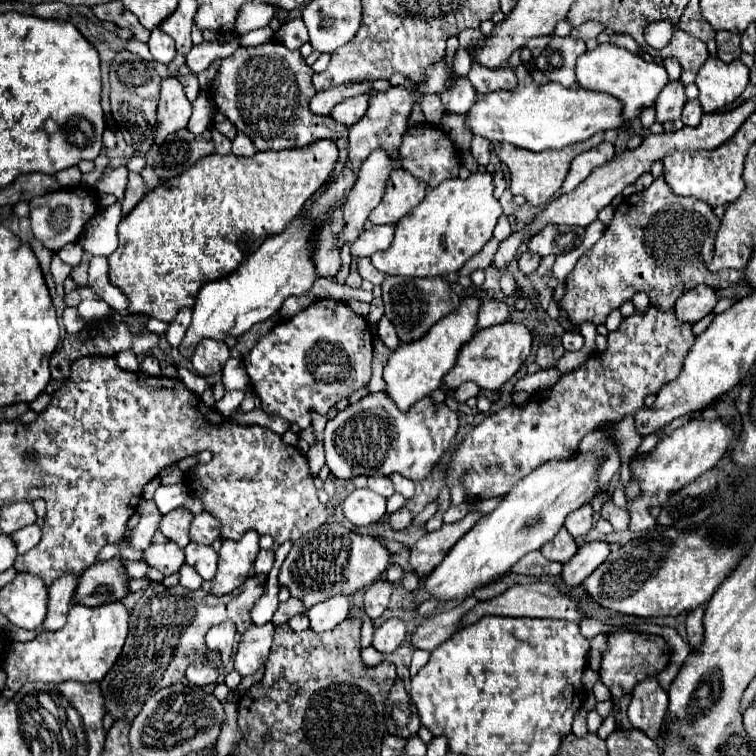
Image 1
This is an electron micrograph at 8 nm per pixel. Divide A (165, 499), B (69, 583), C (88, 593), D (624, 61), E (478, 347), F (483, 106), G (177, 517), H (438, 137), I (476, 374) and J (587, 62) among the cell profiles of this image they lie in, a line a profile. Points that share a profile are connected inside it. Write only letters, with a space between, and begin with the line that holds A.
A
B
C
D J
E I
F
G
H

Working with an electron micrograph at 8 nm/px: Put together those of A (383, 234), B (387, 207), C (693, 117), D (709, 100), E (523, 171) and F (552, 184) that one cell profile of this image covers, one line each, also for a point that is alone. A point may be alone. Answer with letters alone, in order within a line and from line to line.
A
B
C
D
E F

